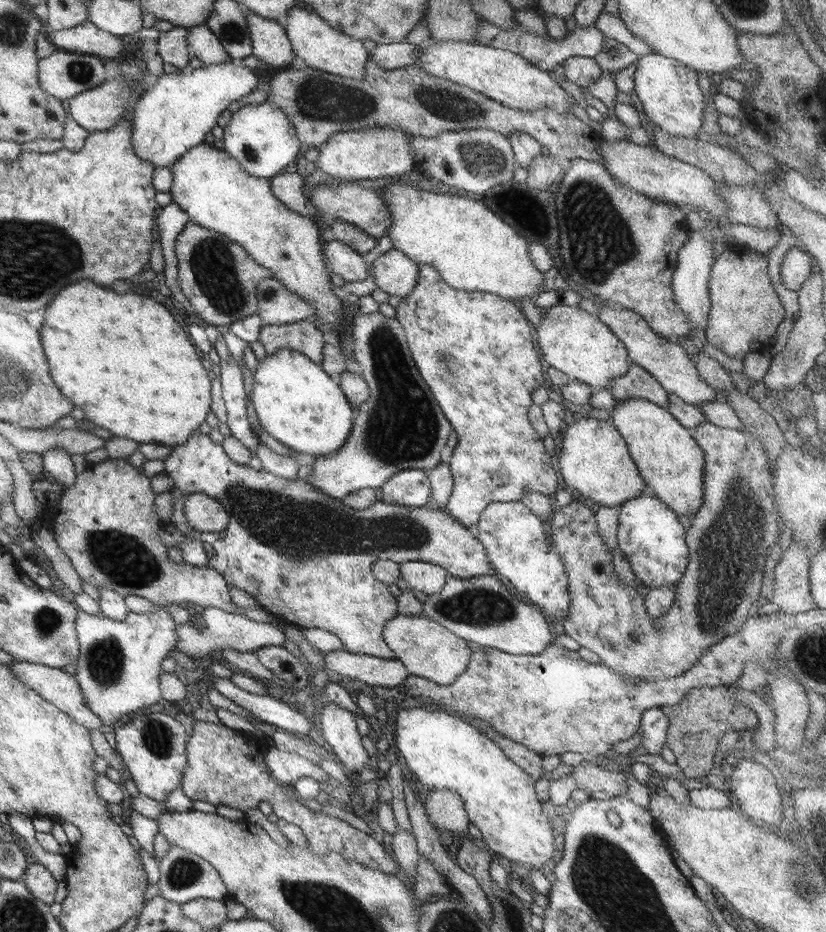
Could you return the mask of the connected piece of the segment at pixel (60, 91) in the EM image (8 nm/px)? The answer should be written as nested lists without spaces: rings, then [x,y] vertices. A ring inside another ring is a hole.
[[[58,50],[46,58],[38,60],[38,75],[40,87],[49,95],[59,101],[71,99],[82,92],[92,90],[101,86],[108,80],[104,61],[98,57],[82,54],[69,53],[68,51]]]

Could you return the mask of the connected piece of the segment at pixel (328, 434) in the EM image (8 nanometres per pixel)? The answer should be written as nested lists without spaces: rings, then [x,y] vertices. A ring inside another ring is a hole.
[[[280,349],[259,361],[250,394],[262,430],[293,452],[319,458],[336,453],[353,428],[352,406],[339,383],[300,351]]]

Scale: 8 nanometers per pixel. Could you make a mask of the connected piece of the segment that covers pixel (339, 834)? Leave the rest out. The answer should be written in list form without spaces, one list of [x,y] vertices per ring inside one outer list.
[[[195,721],[193,735],[188,739],[186,747],[188,763],[184,767],[182,789],[192,801],[204,800],[212,806],[222,804],[240,809],[242,812],[255,809],[264,801],[270,804],[279,819],[296,824],[304,831],[307,846],[318,857],[336,851],[342,857],[352,859],[368,868],[399,878],[404,877],[391,851],[371,835],[352,827],[340,818],[313,811],[300,803],[290,794],[286,783],[280,783],[276,777],[270,775],[269,767],[264,761],[266,753],[265,745],[250,732],[230,729],[221,723]]]

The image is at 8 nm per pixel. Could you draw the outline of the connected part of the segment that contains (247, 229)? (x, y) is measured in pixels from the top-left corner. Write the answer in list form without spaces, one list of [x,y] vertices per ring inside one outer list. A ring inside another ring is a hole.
[[[206,142],[192,147],[171,167],[172,175],[174,175],[174,182],[172,182],[172,188],[169,192],[172,202],[178,204],[185,213],[188,213],[192,222],[204,229],[224,234],[232,242],[242,246],[260,266],[268,268],[280,284],[284,284],[296,296],[300,296],[302,300],[306,300],[314,306],[314,310],[316,310],[314,318],[318,318],[320,324],[324,324],[326,332],[336,335],[343,332],[342,318],[344,318],[344,314],[340,310],[342,310],[344,300],[339,300],[336,297],[333,291],[334,286],[330,282],[330,274],[328,274],[324,258],[322,258],[323,226],[314,224],[310,213],[300,215],[300,213],[288,209],[273,194],[270,179],[250,176],[246,170],[242,170],[242,166],[238,164],[236,158],[228,156],[226,152]]]

